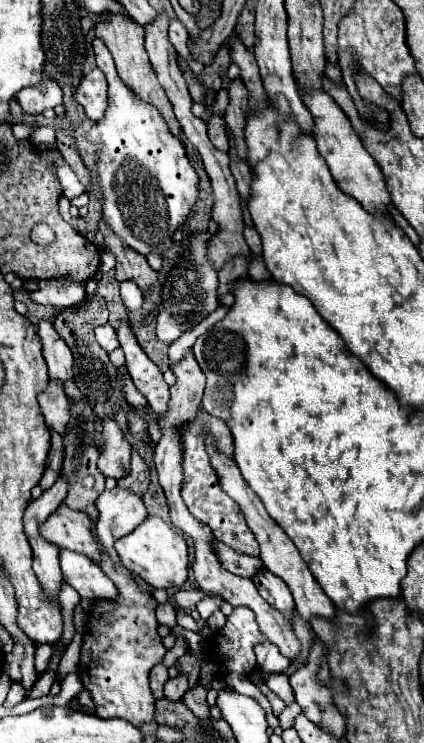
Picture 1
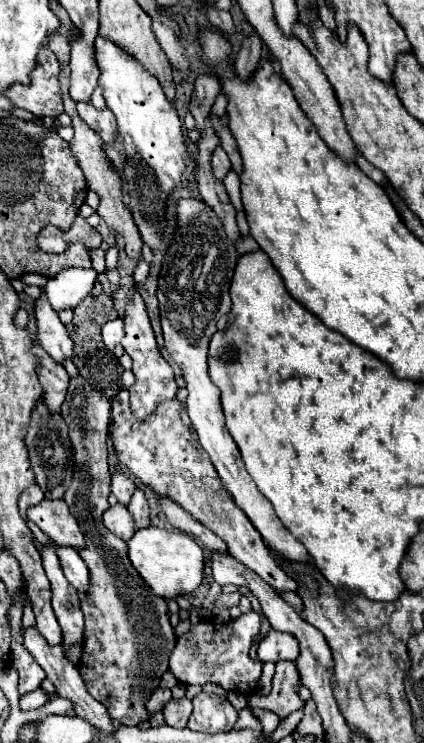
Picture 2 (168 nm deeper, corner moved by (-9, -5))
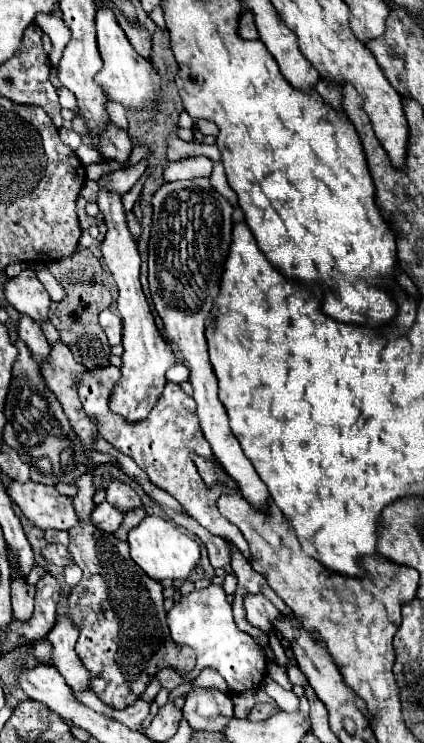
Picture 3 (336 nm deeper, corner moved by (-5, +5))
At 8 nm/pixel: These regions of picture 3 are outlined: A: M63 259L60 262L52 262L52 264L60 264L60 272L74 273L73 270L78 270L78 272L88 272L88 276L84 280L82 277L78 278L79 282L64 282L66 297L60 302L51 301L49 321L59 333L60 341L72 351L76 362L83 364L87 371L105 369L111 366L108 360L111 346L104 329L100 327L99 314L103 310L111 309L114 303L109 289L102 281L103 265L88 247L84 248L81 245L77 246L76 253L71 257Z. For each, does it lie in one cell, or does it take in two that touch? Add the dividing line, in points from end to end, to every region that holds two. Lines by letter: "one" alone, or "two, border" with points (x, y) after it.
A: one

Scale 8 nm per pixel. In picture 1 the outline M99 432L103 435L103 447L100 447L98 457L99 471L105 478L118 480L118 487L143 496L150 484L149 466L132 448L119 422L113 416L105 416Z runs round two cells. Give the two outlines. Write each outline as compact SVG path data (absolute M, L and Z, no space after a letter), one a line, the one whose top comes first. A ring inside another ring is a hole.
M113 416L103 418L99 432L103 435L103 447L100 447L98 469L105 478L121 480L130 469L130 457L133 450L131 442L128 441L124 430Z
M133 449L130 457L130 469L128 469L127 475L118 480L117 485L121 488L127 488L127 490L133 490L143 496L150 484L149 475L149 466L145 464L141 455Z

